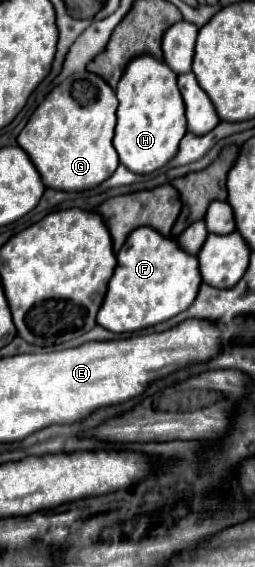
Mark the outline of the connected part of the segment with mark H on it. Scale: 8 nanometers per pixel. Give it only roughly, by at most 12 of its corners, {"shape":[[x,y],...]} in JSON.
{"shape":[[150,54],[118,86],[114,148],[148,174],[178,152],[176,74]]}

